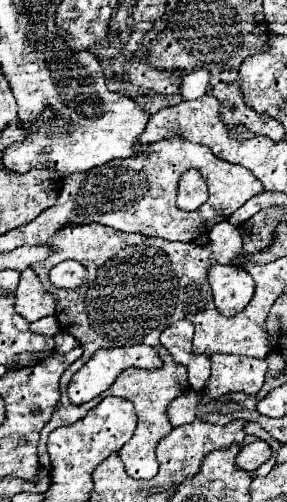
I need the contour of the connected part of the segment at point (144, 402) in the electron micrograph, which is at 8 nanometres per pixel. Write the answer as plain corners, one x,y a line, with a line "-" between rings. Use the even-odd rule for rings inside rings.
159,353
165,361
165,367
159,371
147,371
144,369
129,368
121,373
115,383
111,385
111,389
107,389
107,395
119,395
129,399
135,405
139,423
135,429
135,435
131,437
129,445
125,445
119,451
121,461
125,463
125,471
133,477
133,479
153,479
157,475
157,457
155,457
155,447
159,443
159,439
167,437
171,433
171,423
167,419
167,405
179,397
185,389
187,389
187,369
183,365
177,365
169,353

